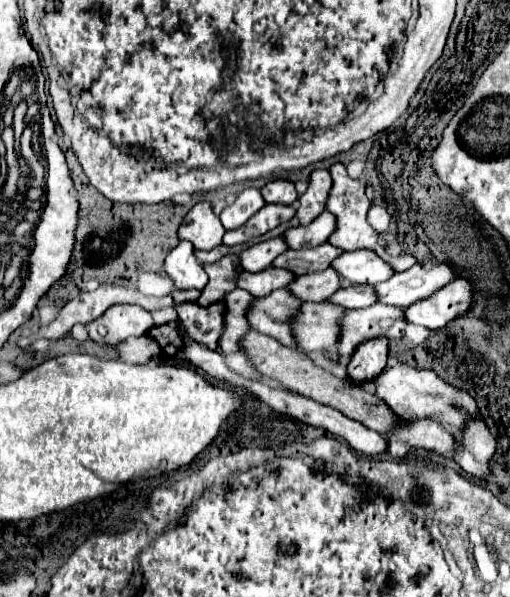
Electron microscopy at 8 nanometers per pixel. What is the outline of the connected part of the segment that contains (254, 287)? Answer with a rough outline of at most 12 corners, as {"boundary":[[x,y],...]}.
{"boundary":[[289,269],[241,271],[237,287],[263,297],[293,281]]}

